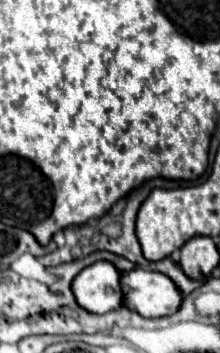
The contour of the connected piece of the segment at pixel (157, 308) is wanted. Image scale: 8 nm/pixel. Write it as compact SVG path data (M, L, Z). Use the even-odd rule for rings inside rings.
M142 268L120 274L122 304L144 318L162 318L178 310L182 294L174 282L160 274Z

